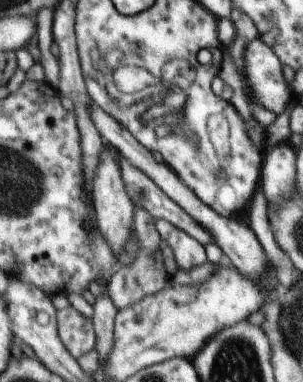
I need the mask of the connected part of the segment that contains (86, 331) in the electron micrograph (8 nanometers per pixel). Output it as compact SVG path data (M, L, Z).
M72 306L57 310L57 330L60 341L76 359L98 345L94 322Z

